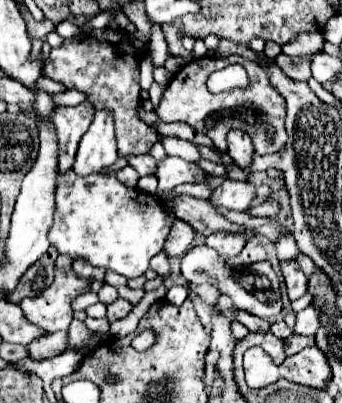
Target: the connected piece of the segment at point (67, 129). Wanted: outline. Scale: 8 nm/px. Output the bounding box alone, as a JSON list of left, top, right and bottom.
[54,101,94,171]

